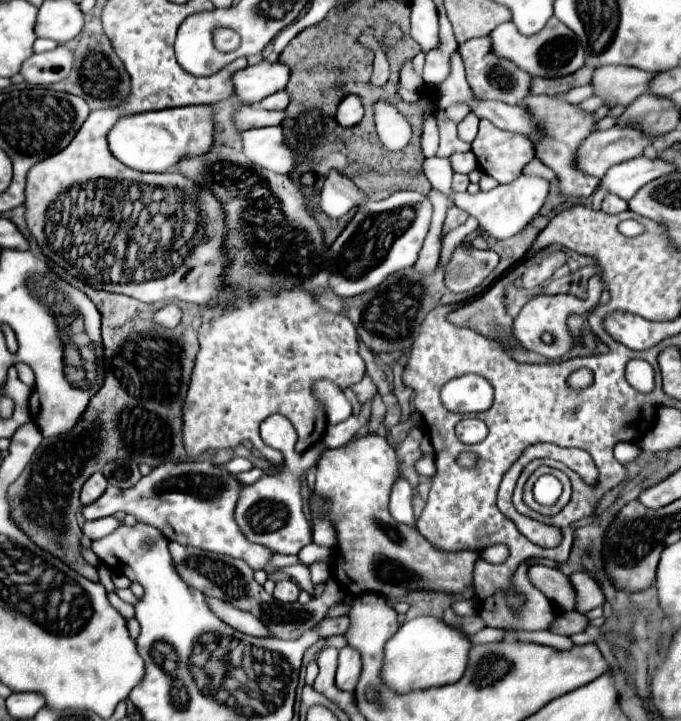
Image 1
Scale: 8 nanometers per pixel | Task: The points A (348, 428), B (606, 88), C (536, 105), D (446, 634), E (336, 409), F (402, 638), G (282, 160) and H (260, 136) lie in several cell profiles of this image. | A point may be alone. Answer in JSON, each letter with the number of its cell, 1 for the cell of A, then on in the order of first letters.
{"A":1,"B":2,"C":3,"D":4,"E":5,"F":4,"G":6,"H":6}

